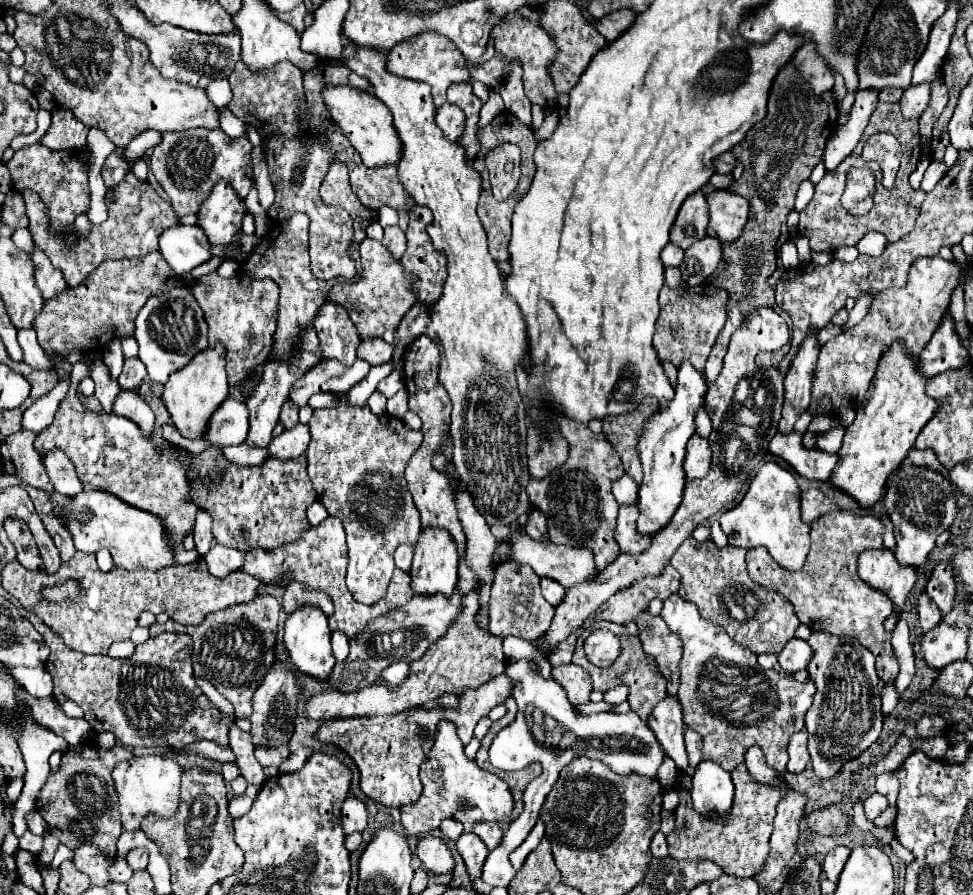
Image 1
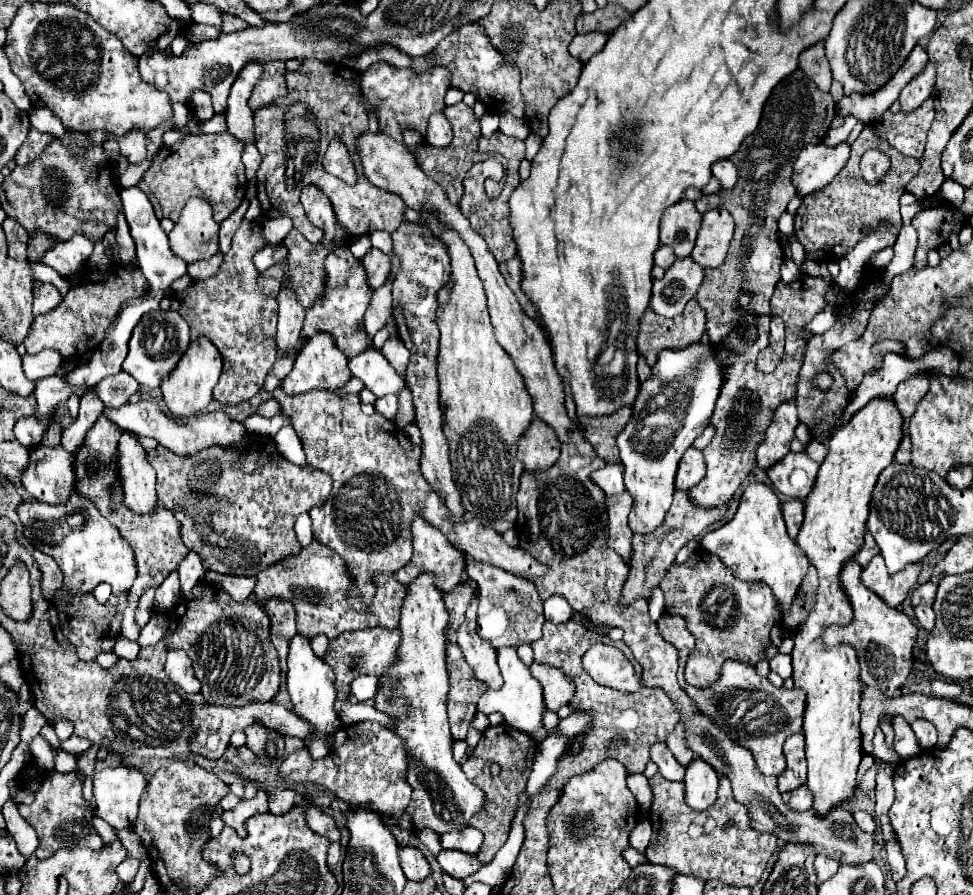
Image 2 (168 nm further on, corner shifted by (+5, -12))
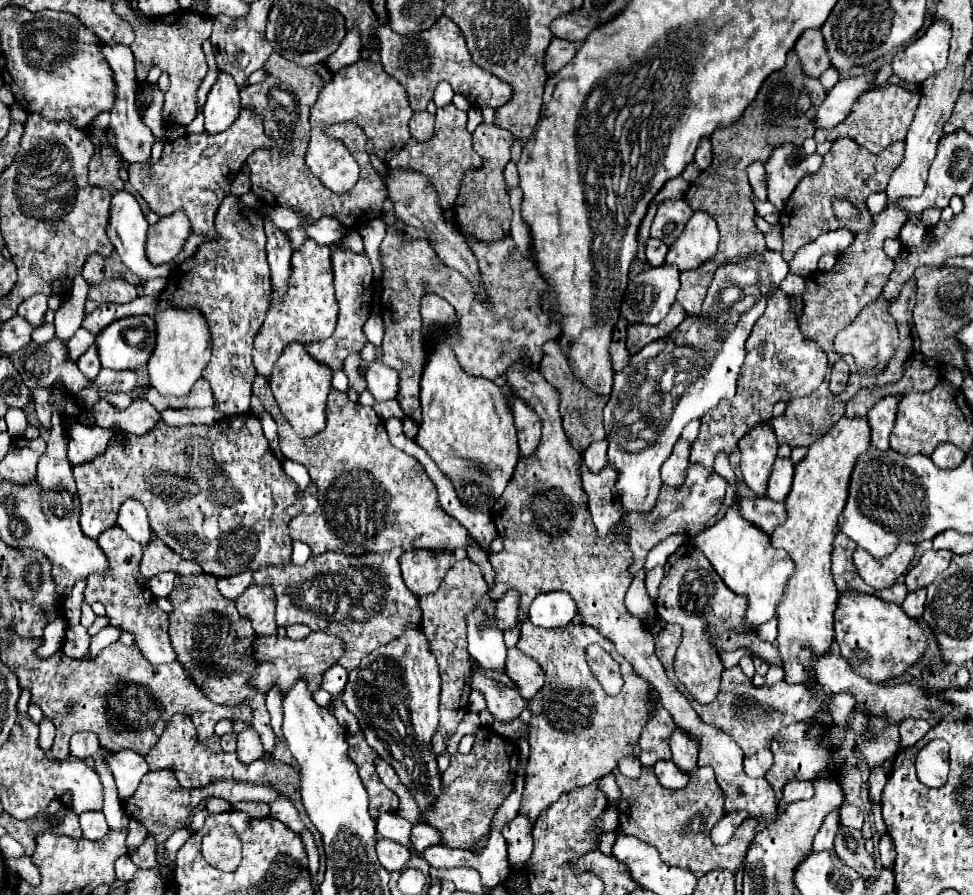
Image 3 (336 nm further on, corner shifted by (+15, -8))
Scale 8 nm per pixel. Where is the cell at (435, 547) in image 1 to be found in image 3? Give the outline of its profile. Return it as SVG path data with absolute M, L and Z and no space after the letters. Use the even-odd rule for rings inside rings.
M407 628L403 638L397 638L385 646L375 648L369 656L361 660L357 668L349 672L349 680L341 696L347 710L355 714L367 738L367 744L395 768L401 782L415 796L421 812L427 812L427 808L431 808L441 796L441 774L437 772L437 760L429 750L431 736L435 734L439 722L439 692L441 692L441 678L439 678L437 662L429 652L429 642L423 636L421 628Z

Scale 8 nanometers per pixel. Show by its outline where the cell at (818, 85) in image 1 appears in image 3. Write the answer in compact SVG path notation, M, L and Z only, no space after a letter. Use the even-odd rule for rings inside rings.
M805 30L795 44L795 52L807 76L819 78L831 66L829 54L825 52L825 40L821 36L821 30Z

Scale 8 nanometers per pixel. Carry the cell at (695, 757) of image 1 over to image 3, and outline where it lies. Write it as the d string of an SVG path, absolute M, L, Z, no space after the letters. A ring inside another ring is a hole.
M659 708L657 714L647 722L639 736L639 760L643 766L655 766L659 760L671 760L669 734L675 730L675 722L665 708Z

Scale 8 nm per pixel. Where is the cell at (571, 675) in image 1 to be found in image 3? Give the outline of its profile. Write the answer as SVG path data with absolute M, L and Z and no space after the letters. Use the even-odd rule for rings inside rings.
M519 648L507 650L505 674L515 682L517 690L521 692L521 696L525 700L531 700L545 682L545 672L541 672L537 662L533 658L525 656Z

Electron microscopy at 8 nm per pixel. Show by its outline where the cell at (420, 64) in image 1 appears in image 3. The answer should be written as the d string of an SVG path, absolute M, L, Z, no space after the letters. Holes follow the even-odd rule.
M357 60L345 68L341 68L339 72L333 74L333 80L329 84L325 84L325 88L321 88L321 96L317 98L317 104L313 104L311 114L309 114L309 122L313 128L325 128L337 122L355 122L369 140L373 140L373 152L377 154L379 160L389 162L411 138L407 122L413 116L413 110L409 106L409 100L405 96L405 88L393 80L391 76L385 74L385 70L381 68L381 62L371 62L371 60Z

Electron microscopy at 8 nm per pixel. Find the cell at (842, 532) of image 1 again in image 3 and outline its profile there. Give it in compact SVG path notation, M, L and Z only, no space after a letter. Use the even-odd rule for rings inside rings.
M853 592L843 594L841 602L837 604L837 610L835 610L835 640L837 640L839 648L841 648L843 658L855 668L855 672L863 674L871 682L887 682L891 678L901 676L919 658L923 658L923 654L927 652L927 638L925 638L923 628L919 626L917 620L905 616L901 606L883 602L877 596L867 596L867 594L857 594L855 596Z

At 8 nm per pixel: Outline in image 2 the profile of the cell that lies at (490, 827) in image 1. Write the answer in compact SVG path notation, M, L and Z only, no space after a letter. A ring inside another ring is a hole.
M465 828L465 830L441 834L441 846L445 850L453 848L453 850L461 850L461 852L475 856L475 852L479 852L481 844L483 844L483 832L479 832L477 828Z

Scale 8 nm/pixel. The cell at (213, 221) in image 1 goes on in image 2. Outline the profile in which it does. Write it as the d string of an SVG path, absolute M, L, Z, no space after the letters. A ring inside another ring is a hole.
M191 198L171 230L169 242L171 250L187 264L215 256L219 252L219 224L211 216L211 204Z

